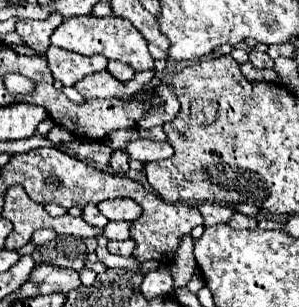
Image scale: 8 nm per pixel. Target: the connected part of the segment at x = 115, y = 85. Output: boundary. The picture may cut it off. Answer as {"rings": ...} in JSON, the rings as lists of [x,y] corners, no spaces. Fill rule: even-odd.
{"rings":[[[106,69],[86,75],[82,81],[78,81],[74,87],[84,99],[90,97],[130,97],[134,93],[140,93],[144,85],[149,83],[155,75],[155,71],[147,70],[138,73],[132,81],[118,81],[114,79]]]}

